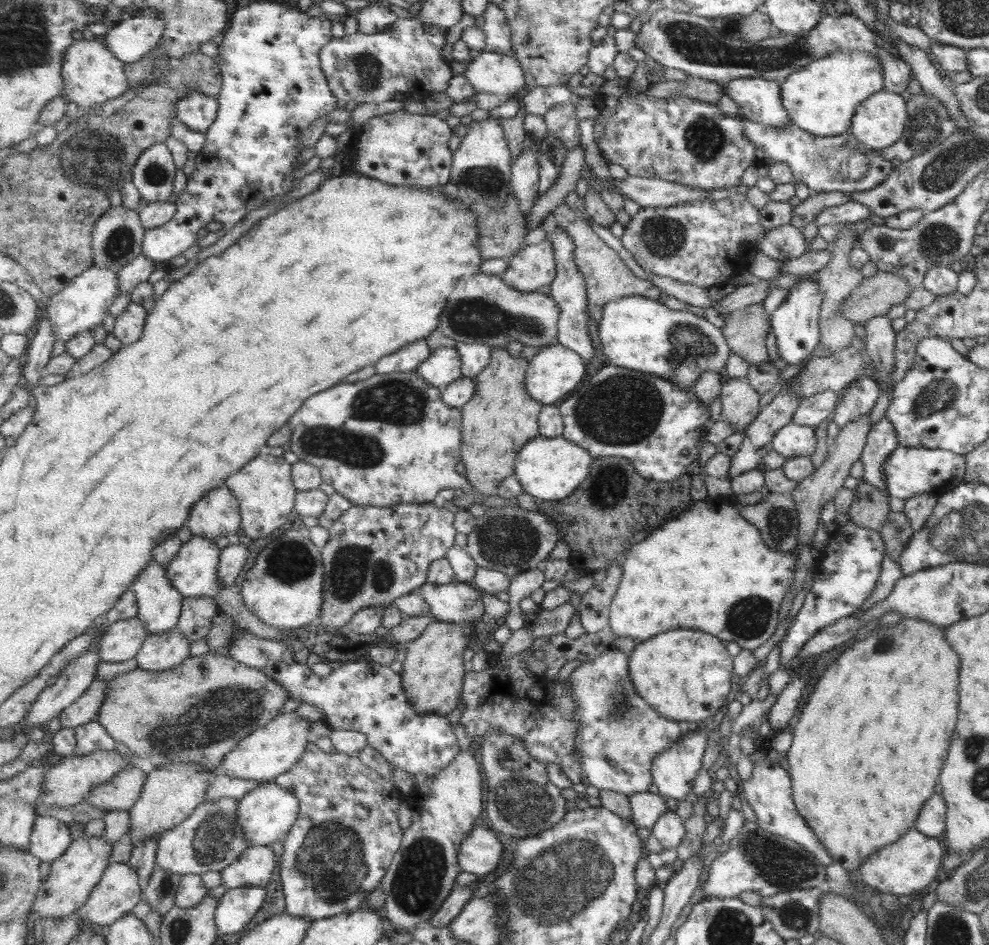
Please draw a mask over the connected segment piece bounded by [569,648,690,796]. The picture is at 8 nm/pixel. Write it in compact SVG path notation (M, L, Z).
M610 648L593 661L581 661L572 673L569 684L574 688L574 696L578 700L580 729L578 729L577 748L582 756L582 764L585 765L587 784L595 786L600 791L614 790L626 796L648 792L655 783L654 760L662 752L668 752L686 736L686 732L690 731L687 724L666 718L646 698L640 696L630 674L630 656L626 652L620 652L619 649Z

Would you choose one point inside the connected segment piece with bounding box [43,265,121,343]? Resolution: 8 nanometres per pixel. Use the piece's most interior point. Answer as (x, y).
(84, 304)

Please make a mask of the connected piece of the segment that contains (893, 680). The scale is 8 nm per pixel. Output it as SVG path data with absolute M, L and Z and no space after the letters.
M902 617L896 624L877 625L865 639L852 644L852 647L840 654L836 661L823 672L822 677L814 685L808 701L802 706L798 724L793 732L794 744L790 746L790 752L788 752L788 762L790 762L788 774L792 780L794 804L798 814L812 828L816 840L830 854L833 864L840 864L848 873L856 874L861 868L862 860L866 860L866 856L896 842L905 831L914 828L922 804L935 793L934 788L939 783L938 774L944 766L948 746L956 728L956 714L958 714L958 656L946 644L944 634L940 630L944 628L934 626L926 620L906 617Z

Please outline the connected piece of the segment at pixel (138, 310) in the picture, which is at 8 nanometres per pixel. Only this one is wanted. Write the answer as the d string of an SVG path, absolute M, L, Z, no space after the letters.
M131 301L127 309L116 318L113 334L123 345L137 343L145 335L149 316L145 304Z

